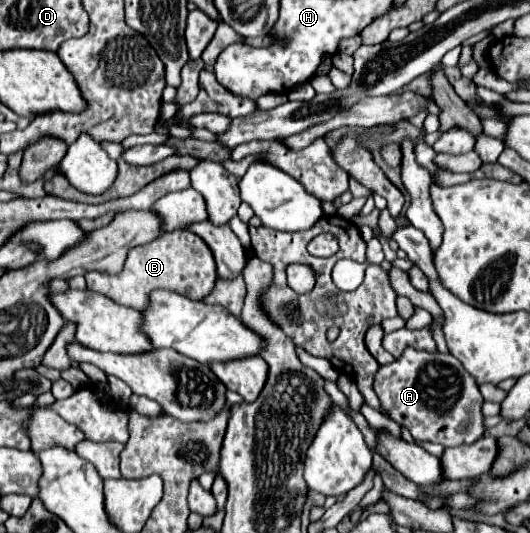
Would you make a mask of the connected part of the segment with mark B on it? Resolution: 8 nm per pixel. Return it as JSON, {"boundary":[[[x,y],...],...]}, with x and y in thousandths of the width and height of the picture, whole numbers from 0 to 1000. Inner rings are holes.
{"boundary":[[[326,433],[319,441],[304,441],[304,448],[289,448],[285,456],[251,463],[240,478],[236,501],[225,516],[160,516],[164,538],[179,550],[202,553],[225,572],[251,576],[258,583],[274,583],[281,576],[281,553],[296,542],[330,546],[368,565],[383,565],[409,531],[409,505],[398,467],[383,448],[375,448],[364,433]]]}

